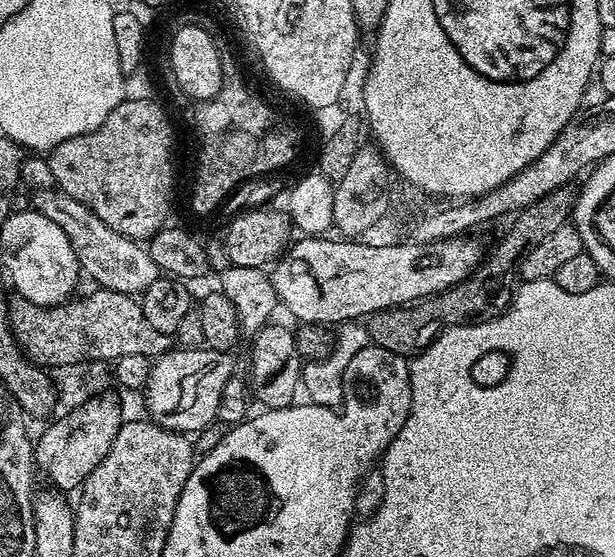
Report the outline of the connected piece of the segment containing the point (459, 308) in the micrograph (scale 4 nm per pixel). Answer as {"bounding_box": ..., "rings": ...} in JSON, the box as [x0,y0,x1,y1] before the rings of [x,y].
{"bounding_box":[366,227,528,357],"rings":[[[516,227],[516,231],[505,230],[501,235],[496,252],[489,259],[487,256],[479,264],[478,270],[467,279],[447,291],[429,295],[415,303],[388,307],[385,311],[367,316],[366,326],[371,342],[390,353],[415,357],[426,350],[447,327],[469,327],[471,323],[485,323],[503,315],[512,302],[518,264],[528,239],[520,239],[520,227]]]}

